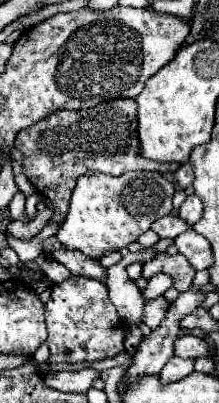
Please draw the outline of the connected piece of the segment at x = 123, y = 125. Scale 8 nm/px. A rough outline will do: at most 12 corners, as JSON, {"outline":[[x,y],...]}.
{"outline":[[130,98],[16,134],[24,176],[66,214],[86,172],[176,172],[140,156]]}

